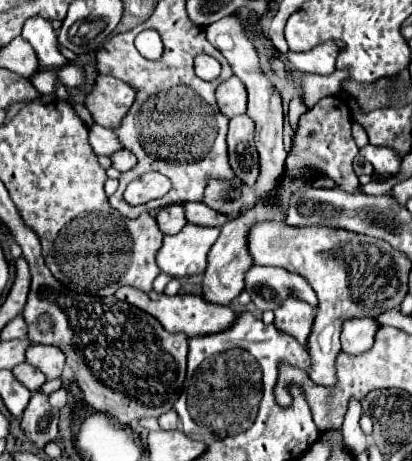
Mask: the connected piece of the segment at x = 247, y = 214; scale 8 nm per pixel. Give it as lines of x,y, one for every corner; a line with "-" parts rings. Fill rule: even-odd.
257,203
253,209
245,209
241,217
225,223
221,227
221,235
219,235
219,239
215,241
215,245
211,247
211,251
207,255
207,269
205,269
205,275
203,275
201,297
207,303
229,305
243,291
243,287
245,287
243,275
253,265
253,261
247,253
247,231
249,231
251,223
263,221
263,219
275,219
275,217
281,215
281,211
283,211
281,205
271,207
271,205
265,205
265,203

